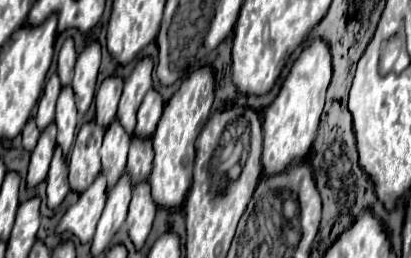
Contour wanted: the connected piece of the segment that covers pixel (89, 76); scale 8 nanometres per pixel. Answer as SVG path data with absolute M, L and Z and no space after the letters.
M92 42L78 56L76 74L74 74L74 82L72 82L72 88L76 94L76 108L78 108L80 116L84 116L88 112L88 108L94 100L98 68L100 68L100 44Z

